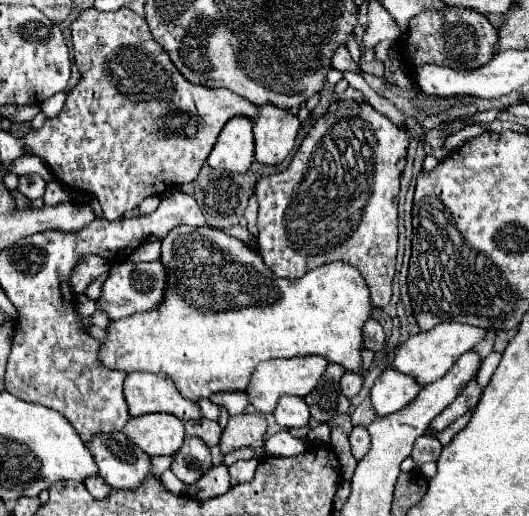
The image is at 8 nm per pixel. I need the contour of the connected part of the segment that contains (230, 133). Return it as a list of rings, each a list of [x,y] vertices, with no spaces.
[[[246,117],[230,119],[218,141],[208,155],[208,165],[212,169],[226,169],[234,173],[244,173],[254,161],[254,137],[252,121]]]

